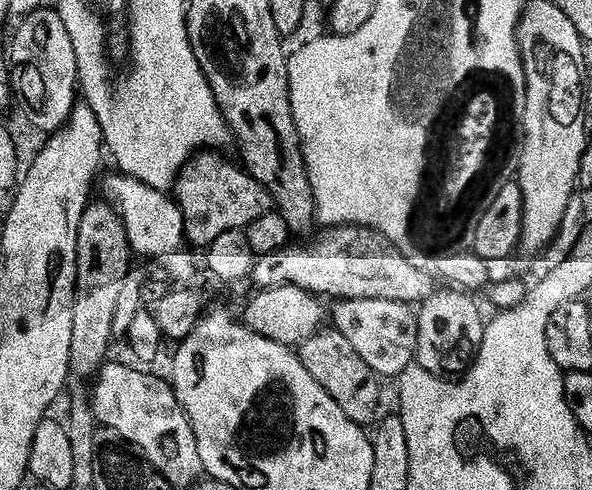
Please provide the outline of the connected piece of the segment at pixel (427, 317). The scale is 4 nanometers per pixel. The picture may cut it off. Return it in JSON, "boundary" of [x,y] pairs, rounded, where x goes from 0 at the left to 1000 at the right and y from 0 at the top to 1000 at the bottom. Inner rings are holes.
{"boundary":[[[742,588],[706,627],[704,745],[740,771],[767,773],[796,753],[816,700],[819,647],[794,598],[774,588]]]}

